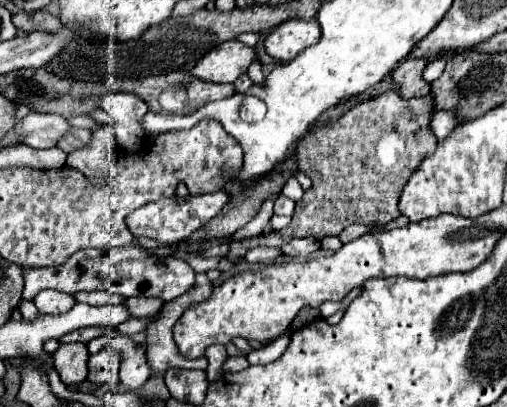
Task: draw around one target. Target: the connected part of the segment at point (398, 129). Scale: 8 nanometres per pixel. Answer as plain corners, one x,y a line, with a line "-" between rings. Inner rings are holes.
387,92
351,108
337,122
309,132
297,144
297,148
303,150
297,154
299,170
313,180
313,186
299,202
299,212
303,214
297,214
295,206
287,228
233,242
229,256
243,258
245,252
257,244
281,248
291,238
309,236
323,240
325,236
337,236
349,224
375,226
397,218
401,188
423,162
423,156
433,154
437,148
437,138
431,130
433,112
431,94
403,100
397,92

